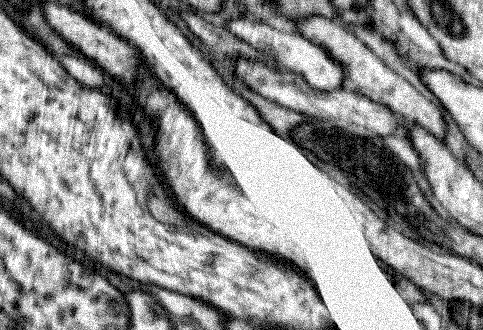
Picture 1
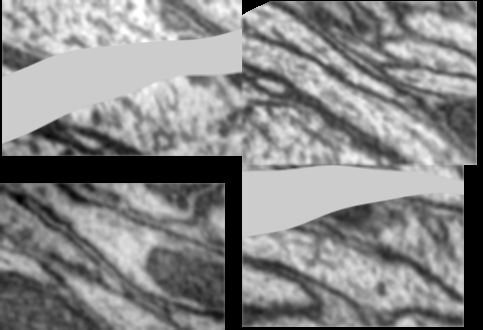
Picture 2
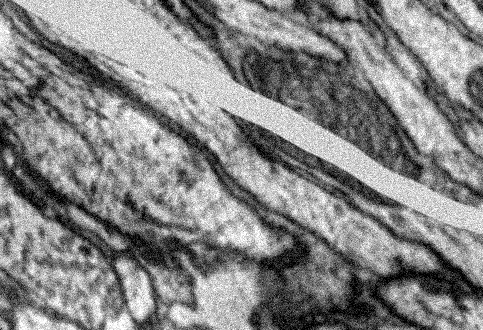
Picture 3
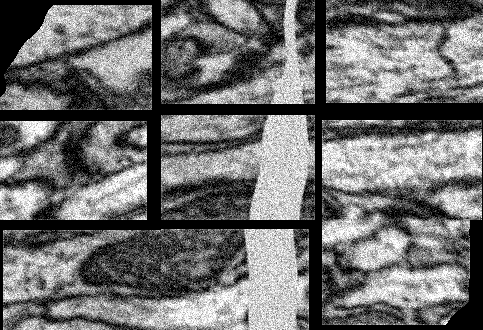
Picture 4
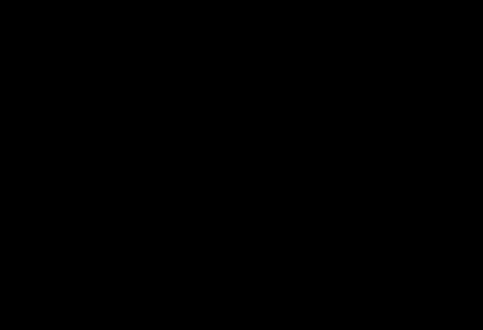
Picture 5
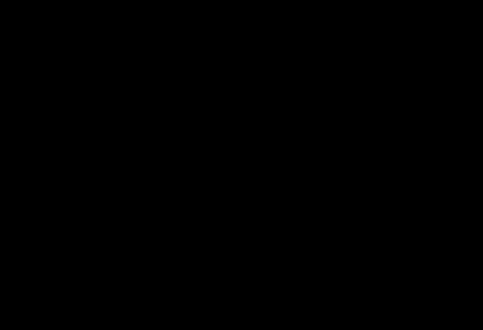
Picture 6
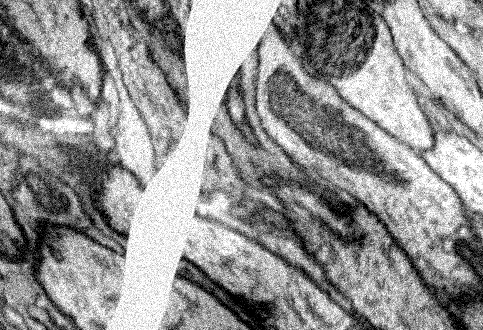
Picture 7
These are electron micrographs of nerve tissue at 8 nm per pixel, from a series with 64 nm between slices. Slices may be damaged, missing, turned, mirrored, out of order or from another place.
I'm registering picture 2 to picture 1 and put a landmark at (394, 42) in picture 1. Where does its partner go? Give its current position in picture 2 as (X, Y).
(45, 190)

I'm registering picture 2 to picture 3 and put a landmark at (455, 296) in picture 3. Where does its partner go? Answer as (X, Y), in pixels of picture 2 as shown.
(440, 318)

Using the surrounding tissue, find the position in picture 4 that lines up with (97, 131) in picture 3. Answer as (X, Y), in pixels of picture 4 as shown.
(377, 73)

